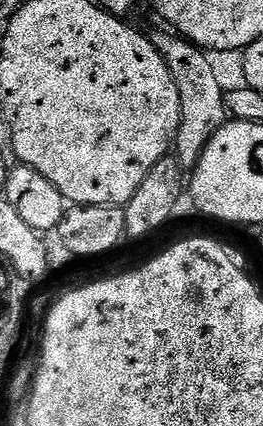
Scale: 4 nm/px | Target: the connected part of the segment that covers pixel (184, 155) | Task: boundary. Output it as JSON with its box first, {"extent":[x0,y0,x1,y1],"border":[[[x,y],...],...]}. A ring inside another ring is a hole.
{"extent":[149,32,228,171],"border":[[[173,32],[149,34],[149,39],[156,47],[156,51],[164,59],[172,79],[176,83],[176,91],[180,95],[180,127],[178,137],[172,146],[173,156],[183,167],[183,170],[193,171],[202,158],[204,147],[220,131],[228,120],[226,111],[227,90],[222,89],[222,81],[214,70],[214,65],[209,61],[207,50],[198,48],[185,37],[179,37]],[[207,57],[207,58],[206,58]]]}

